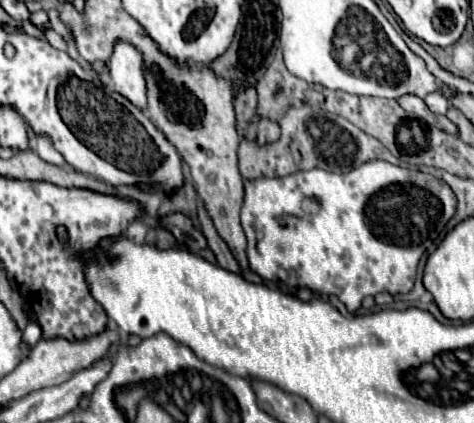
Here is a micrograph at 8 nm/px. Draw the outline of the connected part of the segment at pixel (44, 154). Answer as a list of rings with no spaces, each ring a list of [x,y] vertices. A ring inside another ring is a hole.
[[[43,135],[43,137],[37,137],[35,141],[35,153],[39,153],[39,157],[51,165],[59,165],[59,167],[65,167],[67,161],[63,161],[63,155],[59,151],[55,151],[55,147],[51,145],[49,137]]]

